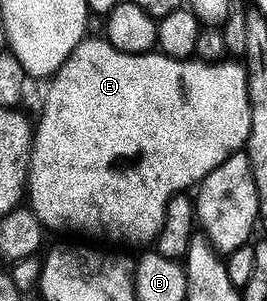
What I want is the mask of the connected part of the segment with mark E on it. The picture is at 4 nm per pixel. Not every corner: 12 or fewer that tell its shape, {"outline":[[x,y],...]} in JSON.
{"outline":[[84,39],[31,153],[44,230],[151,247],[251,134],[234,59]]}

